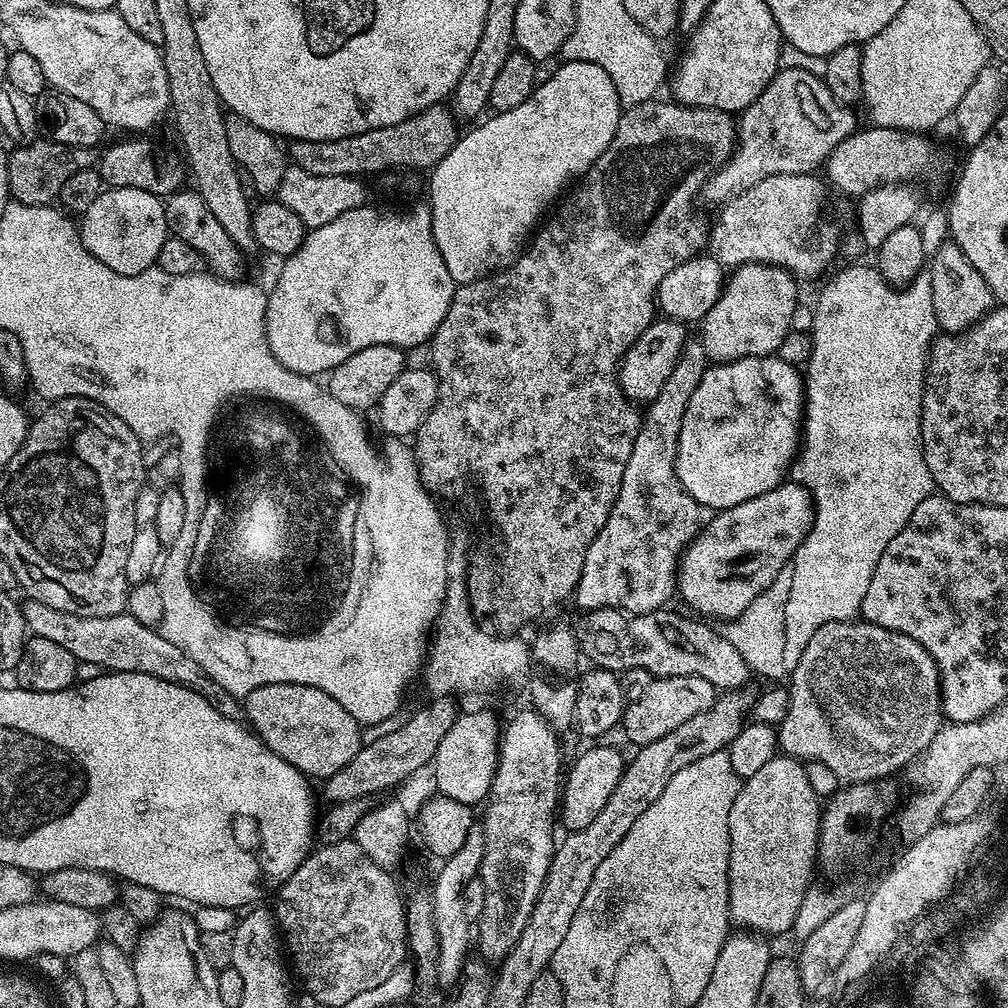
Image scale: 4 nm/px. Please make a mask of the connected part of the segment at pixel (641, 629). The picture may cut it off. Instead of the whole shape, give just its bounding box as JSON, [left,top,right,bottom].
[578,608,750,690]

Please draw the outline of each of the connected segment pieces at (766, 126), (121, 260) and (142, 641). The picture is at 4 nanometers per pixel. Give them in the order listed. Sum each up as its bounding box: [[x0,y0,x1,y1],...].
[[699,67,857,206],[78,188,170,276],[22,599,242,720]]

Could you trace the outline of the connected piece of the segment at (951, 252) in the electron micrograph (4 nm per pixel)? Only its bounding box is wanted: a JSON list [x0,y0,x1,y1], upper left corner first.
[930,242,994,334]

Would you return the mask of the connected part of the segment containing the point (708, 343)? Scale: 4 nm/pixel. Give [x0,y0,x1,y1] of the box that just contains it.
[702,263,797,362]

